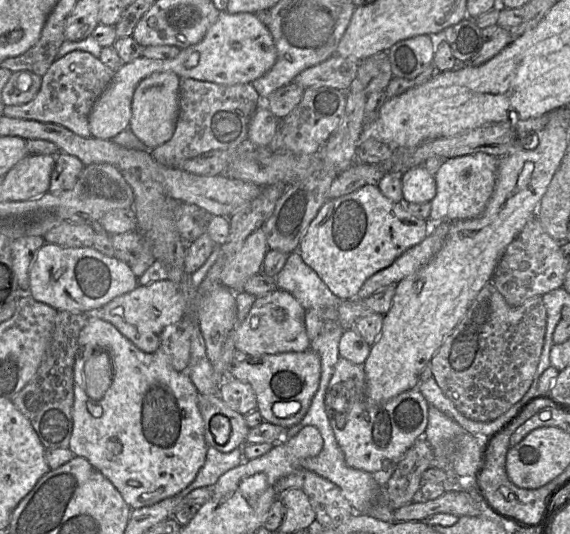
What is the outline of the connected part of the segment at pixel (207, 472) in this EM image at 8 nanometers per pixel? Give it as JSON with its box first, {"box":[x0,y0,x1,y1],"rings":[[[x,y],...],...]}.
{"box":[175,447,243,498],"rings":[[[208,447],[205,463],[199,470],[195,480],[175,497],[183,498],[193,490],[201,487],[212,488],[222,475],[239,466],[243,461],[242,447],[236,448],[229,453],[218,451],[215,447]]]}

